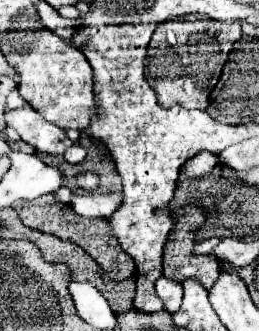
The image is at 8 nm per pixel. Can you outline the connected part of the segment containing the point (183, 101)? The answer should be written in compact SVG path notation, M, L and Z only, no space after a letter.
M190 16L190 18L182 18L182 20L162 22L162 26L158 26L158 30L154 32L154 36L150 40L148 54L146 54L146 74L144 74L150 88L158 94L160 106L166 106L166 108L182 106L188 110L206 110L210 94L228 60L228 54L230 54L234 42L240 38L242 38L240 22L216 22L206 16Z

